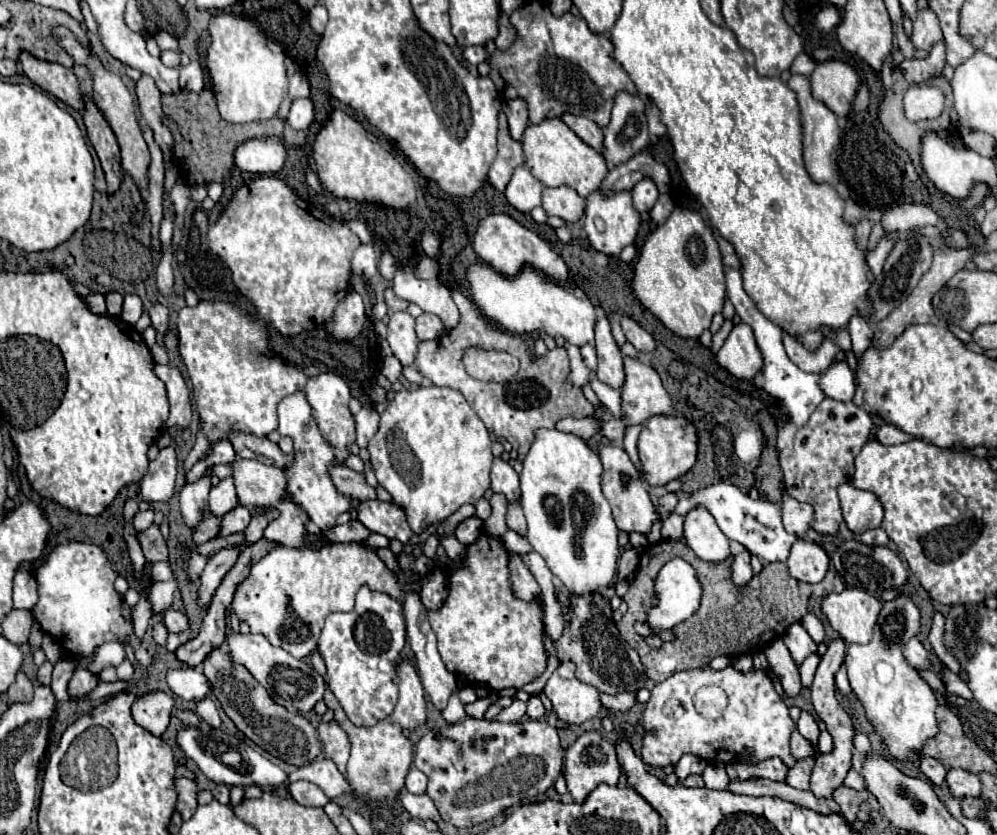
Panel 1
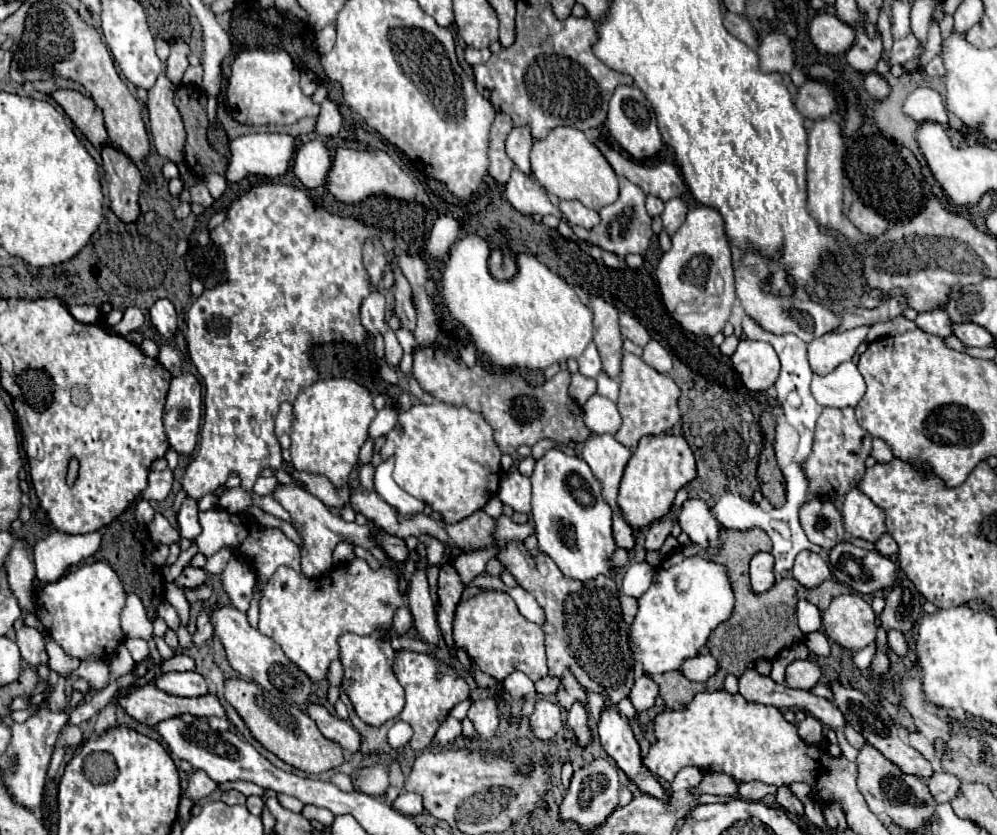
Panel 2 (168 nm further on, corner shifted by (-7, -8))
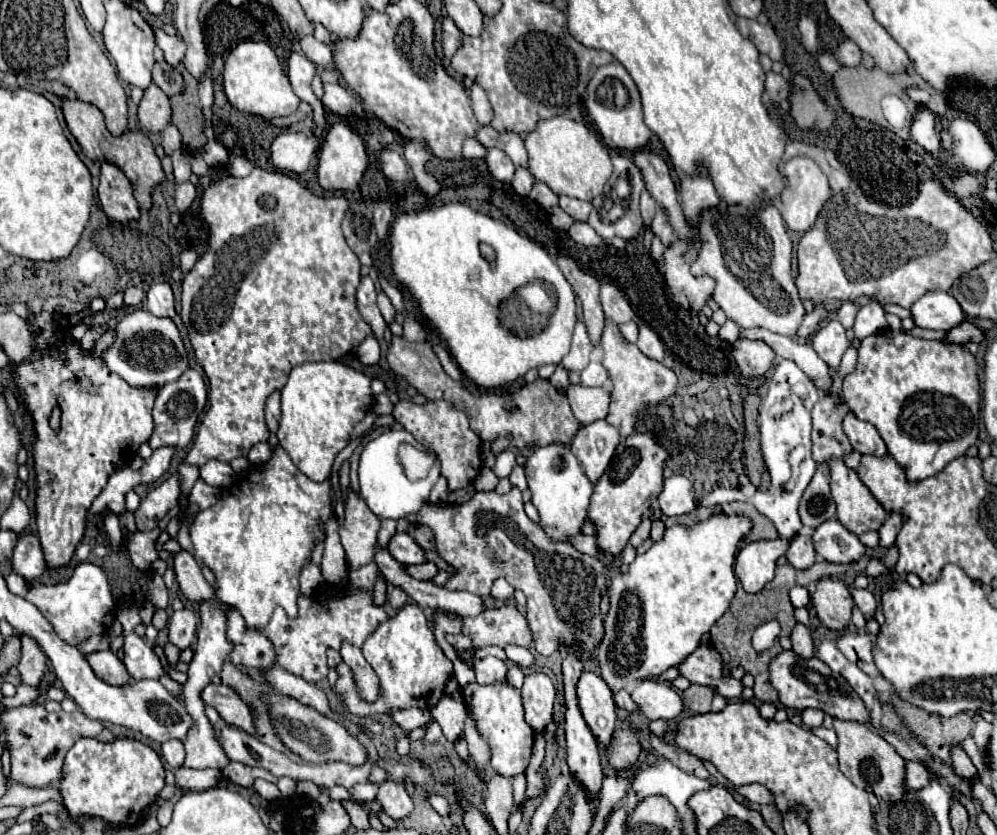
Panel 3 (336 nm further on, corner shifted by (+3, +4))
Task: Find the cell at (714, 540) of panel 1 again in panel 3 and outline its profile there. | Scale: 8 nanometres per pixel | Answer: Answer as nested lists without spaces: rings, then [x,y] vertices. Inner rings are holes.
[[[672,474],[664,480],[664,490],[658,496],[658,504],[664,516],[688,514],[696,508],[692,482],[682,474]]]

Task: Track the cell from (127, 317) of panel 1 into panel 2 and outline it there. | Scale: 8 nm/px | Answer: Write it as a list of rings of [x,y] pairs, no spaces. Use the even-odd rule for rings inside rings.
[[[132,306],[132,308],[126,308],[122,320],[120,320],[116,326],[108,328],[108,330],[110,330],[110,332],[116,332],[116,334],[120,334],[120,336],[126,336],[126,334],[138,330],[142,324],[144,324],[144,314],[142,314],[142,310]]]

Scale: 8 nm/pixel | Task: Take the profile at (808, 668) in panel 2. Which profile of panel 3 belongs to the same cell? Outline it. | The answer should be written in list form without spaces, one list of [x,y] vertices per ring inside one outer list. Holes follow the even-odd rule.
[[[796,624],[792,630],[792,650],[802,656],[802,658],[812,658],[814,656],[814,642],[810,636],[810,630],[804,624]]]

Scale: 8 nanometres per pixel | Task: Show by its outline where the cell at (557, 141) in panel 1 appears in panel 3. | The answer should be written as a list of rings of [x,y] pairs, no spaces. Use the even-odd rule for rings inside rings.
[[[568,116],[540,120],[536,124],[536,130],[526,136],[524,144],[528,150],[528,168],[532,176],[558,196],[566,194],[590,202],[596,198],[596,194],[600,194],[600,190],[604,190],[604,184],[612,174],[608,148],[586,124],[576,122]]]

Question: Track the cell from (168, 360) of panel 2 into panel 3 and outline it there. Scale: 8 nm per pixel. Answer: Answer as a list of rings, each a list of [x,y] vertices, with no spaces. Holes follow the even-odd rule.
[[[134,308],[132,312],[122,314],[118,324],[114,326],[114,332],[116,332],[116,340],[112,346],[108,346],[102,352],[102,358],[104,358],[106,366],[112,372],[116,372],[120,378],[124,378],[130,386],[134,386],[134,388],[162,388],[168,382],[176,382],[180,378],[180,374],[184,374],[184,370],[188,370],[188,352],[186,352],[182,334],[170,318],[158,318],[142,308]]]

